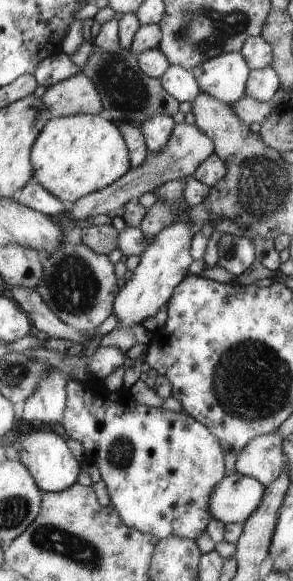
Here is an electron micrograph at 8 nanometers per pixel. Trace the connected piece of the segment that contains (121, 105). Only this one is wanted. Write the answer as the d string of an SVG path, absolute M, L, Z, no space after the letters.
M92 42L92 53L89 55L81 71L94 81L99 95L102 97L103 110L99 113L104 119L130 122L139 127L145 119L156 114L173 116L178 111L176 101L164 88L158 78L146 76L140 69L136 56L130 49L120 48L108 51Z

